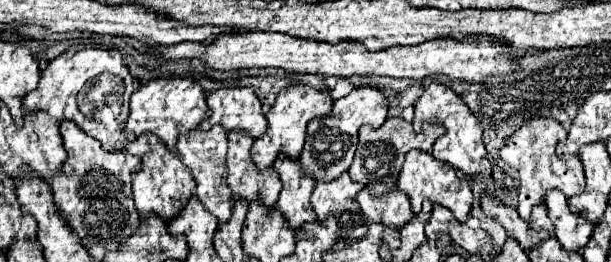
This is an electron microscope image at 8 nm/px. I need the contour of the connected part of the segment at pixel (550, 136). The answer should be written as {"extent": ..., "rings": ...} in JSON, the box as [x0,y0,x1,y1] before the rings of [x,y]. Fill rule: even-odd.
{"extent":[501,116,585,220],"rings":[[[535,116],[535,118],[525,120],[501,148],[501,160],[505,160],[511,168],[519,172],[521,186],[519,186],[519,196],[517,196],[517,212],[523,220],[529,220],[533,206],[543,204],[543,196],[547,190],[557,188],[567,198],[581,194],[581,188],[585,186],[583,168],[567,164],[565,154],[557,152],[557,142],[561,142],[565,136],[567,136],[567,130],[555,118]]]}

